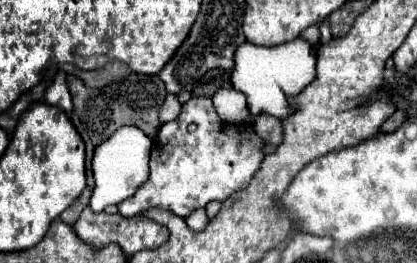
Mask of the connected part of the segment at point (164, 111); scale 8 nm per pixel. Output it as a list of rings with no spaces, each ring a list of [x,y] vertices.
[[[168,94],[162,108],[160,108],[160,122],[164,124],[164,122],[174,120],[180,114],[180,110],[182,110],[182,104],[176,100],[174,94]]]

